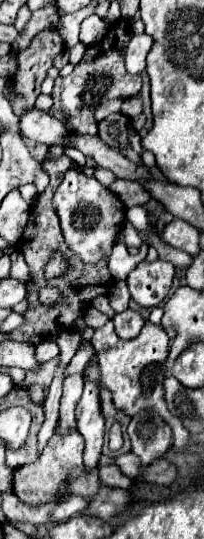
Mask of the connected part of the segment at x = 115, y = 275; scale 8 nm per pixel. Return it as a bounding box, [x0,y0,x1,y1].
[108,232,149,281]

